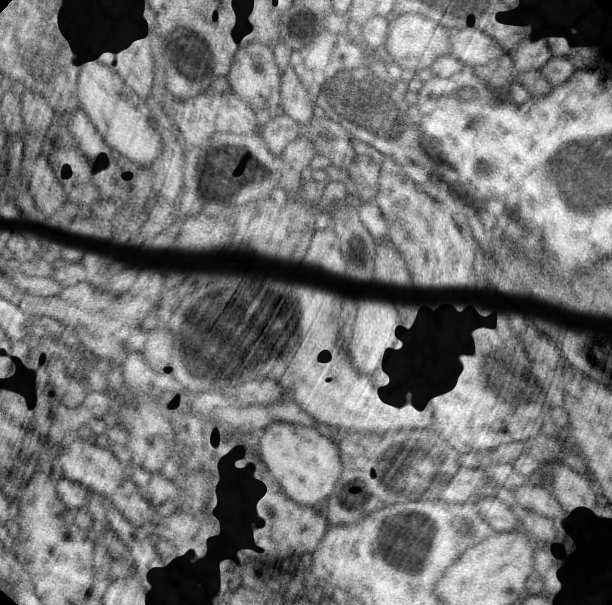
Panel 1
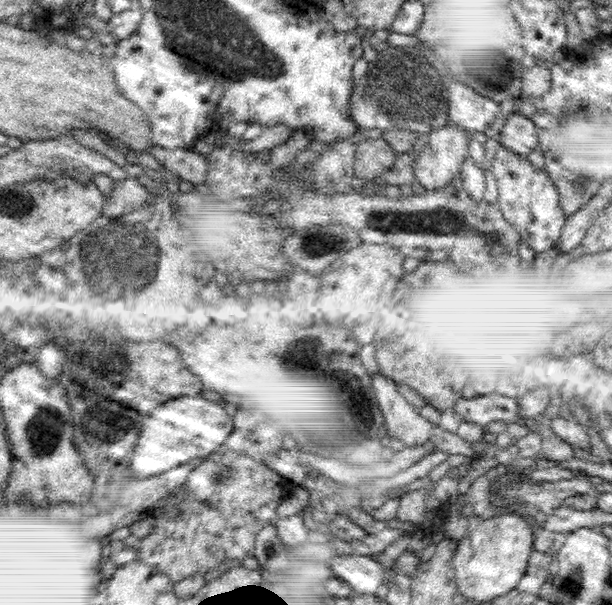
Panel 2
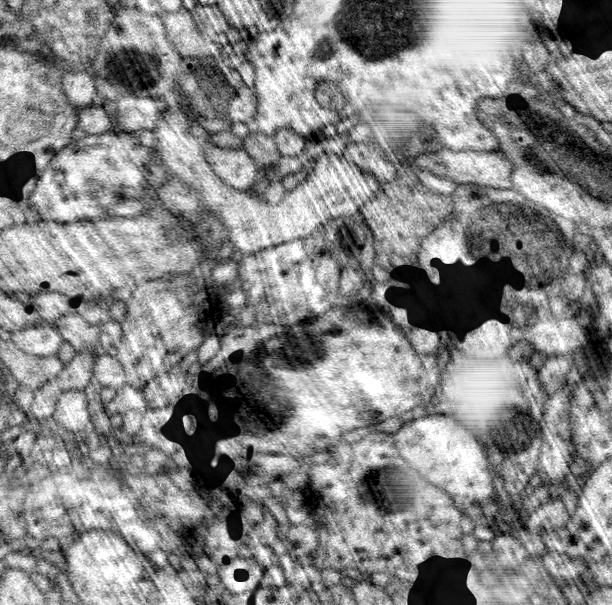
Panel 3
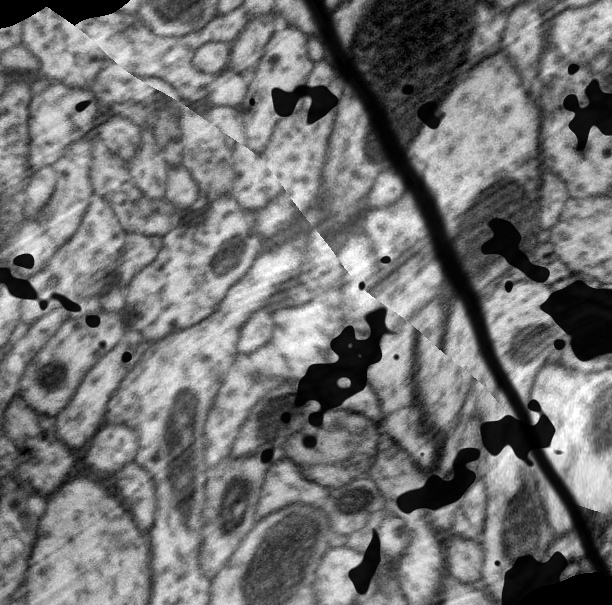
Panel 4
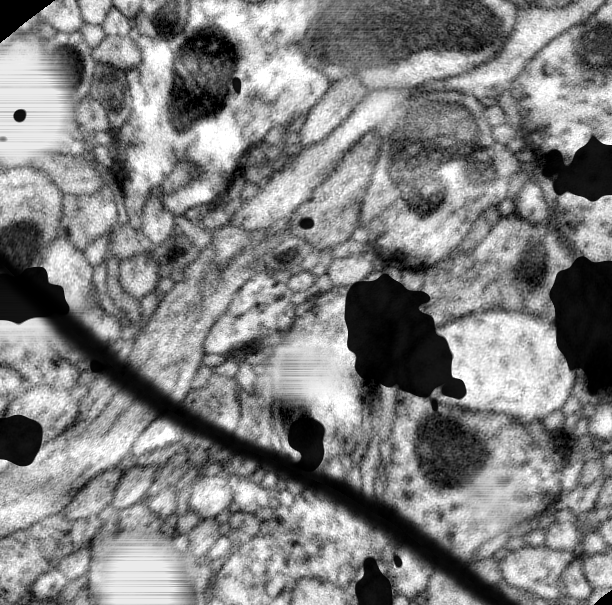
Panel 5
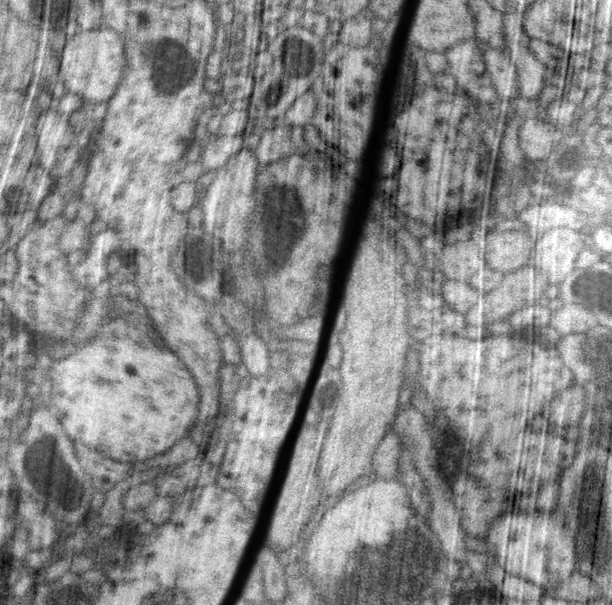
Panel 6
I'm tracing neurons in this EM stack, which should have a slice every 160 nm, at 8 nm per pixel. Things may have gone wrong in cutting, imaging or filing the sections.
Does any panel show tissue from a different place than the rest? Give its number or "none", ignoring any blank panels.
4

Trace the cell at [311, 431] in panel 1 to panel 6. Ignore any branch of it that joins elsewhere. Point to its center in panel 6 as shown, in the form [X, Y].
[129, 398]

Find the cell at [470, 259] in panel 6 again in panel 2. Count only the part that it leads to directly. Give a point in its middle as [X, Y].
[445, 152]

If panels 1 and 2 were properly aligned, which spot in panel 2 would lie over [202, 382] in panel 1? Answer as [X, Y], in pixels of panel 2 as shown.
[311, 445]

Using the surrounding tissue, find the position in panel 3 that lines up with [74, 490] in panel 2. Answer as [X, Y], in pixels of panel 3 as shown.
[530, 491]

